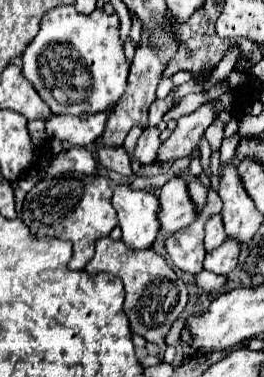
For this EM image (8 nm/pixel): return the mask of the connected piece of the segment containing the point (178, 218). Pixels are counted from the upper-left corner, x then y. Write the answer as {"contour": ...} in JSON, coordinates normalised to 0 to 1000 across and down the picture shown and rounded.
{"contour":[[[693,464],[655,469],[602,501],[610,538],[610,607],[663,618],[716,602],[746,581],[746,549],[716,523],[708,480]]]}

